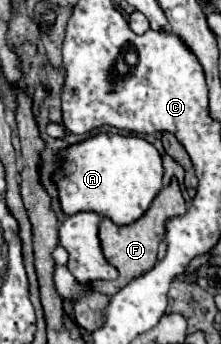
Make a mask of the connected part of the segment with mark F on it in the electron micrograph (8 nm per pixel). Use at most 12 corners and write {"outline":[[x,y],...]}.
{"outline":[[178,181],[130,225],[100,223],[104,257],[118,269],[114,295],[156,265],[164,223],[186,213]]}

